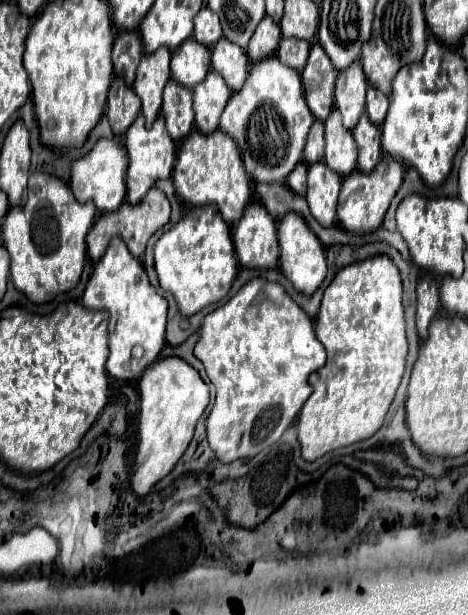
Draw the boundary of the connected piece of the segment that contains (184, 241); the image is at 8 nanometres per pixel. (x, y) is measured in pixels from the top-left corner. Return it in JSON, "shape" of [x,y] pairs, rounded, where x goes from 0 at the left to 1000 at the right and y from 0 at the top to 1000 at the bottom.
{"shape":[[[462,332],[406,338],[380,364],[342,384],[329,400],[329,420],[342,465],[372,478],[393,514],[415,514],[432,501],[474,488],[509,442],[509,420],[500,416],[500,397],[491,397],[491,367]]]}

